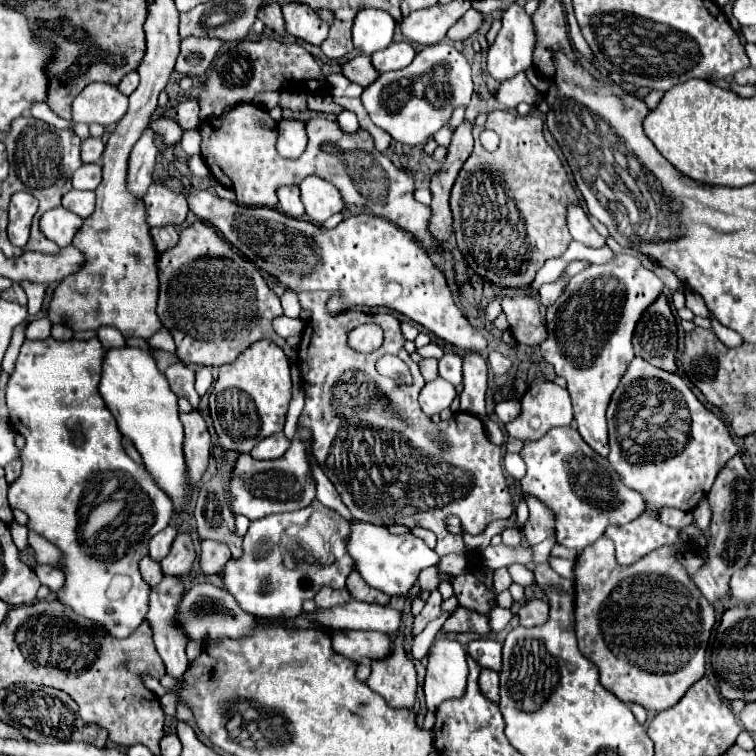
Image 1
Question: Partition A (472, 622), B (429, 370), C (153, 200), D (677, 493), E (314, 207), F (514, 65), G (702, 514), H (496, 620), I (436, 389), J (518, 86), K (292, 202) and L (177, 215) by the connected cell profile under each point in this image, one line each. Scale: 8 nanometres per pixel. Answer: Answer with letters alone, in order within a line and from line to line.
A
B
C L
D
E
F
G
H
I
J
K

